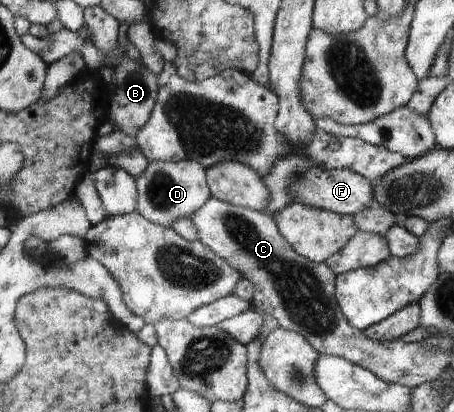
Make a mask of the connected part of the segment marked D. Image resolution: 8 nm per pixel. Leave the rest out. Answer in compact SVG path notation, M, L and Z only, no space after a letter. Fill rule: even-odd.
M195 160L152 162L148 170L136 179L136 187L138 200L135 212L166 228L174 228L179 220L192 218L212 197L207 183L207 169Z

